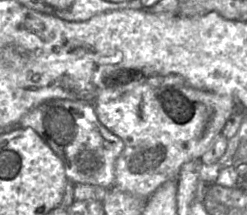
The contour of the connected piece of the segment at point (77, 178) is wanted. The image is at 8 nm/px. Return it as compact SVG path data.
M50 100L32 109L20 120L18 127L32 128L61 159L69 182L110 189L115 186L115 163L124 149L123 141L98 120L94 106L83 101Z

